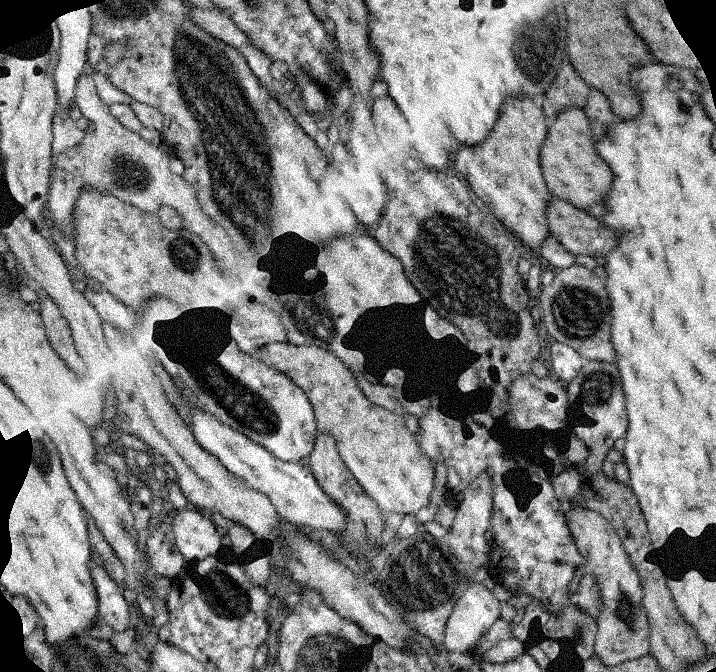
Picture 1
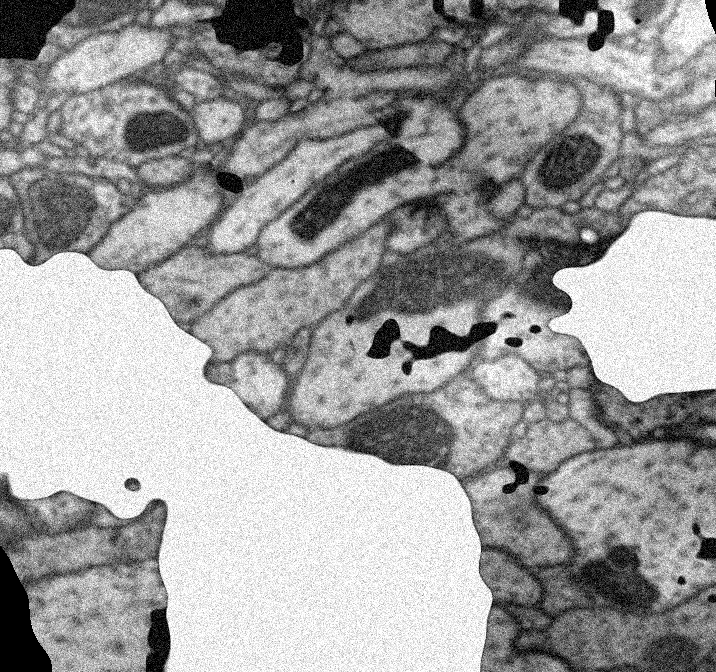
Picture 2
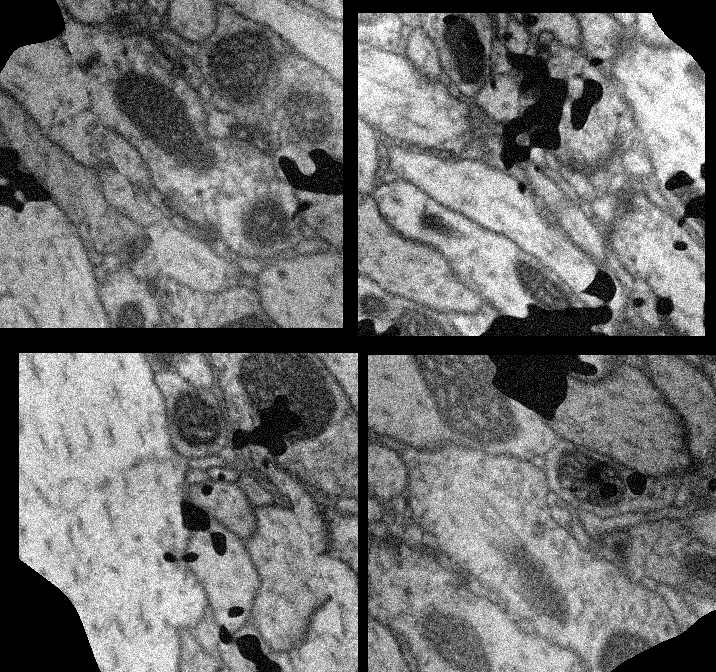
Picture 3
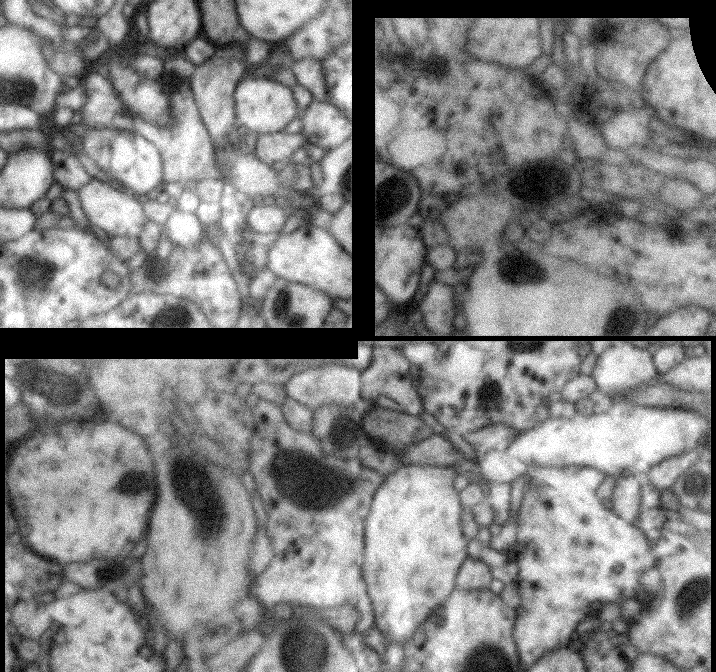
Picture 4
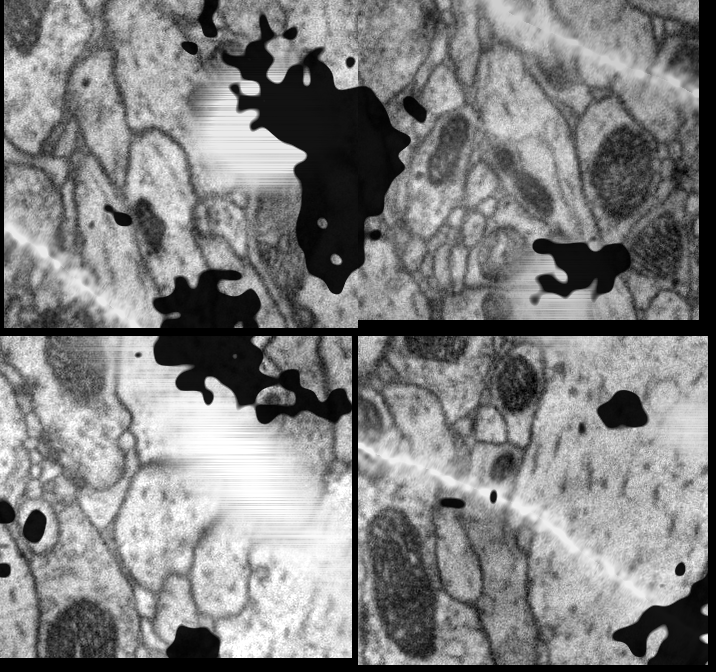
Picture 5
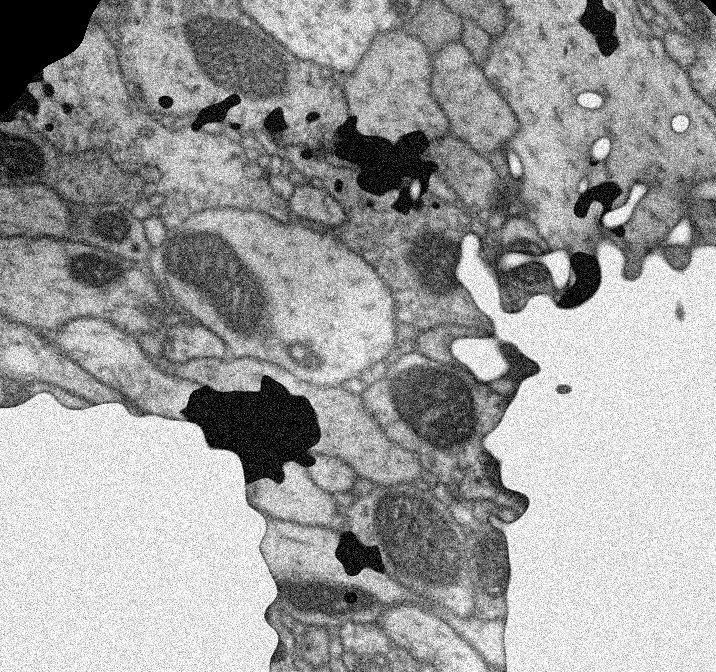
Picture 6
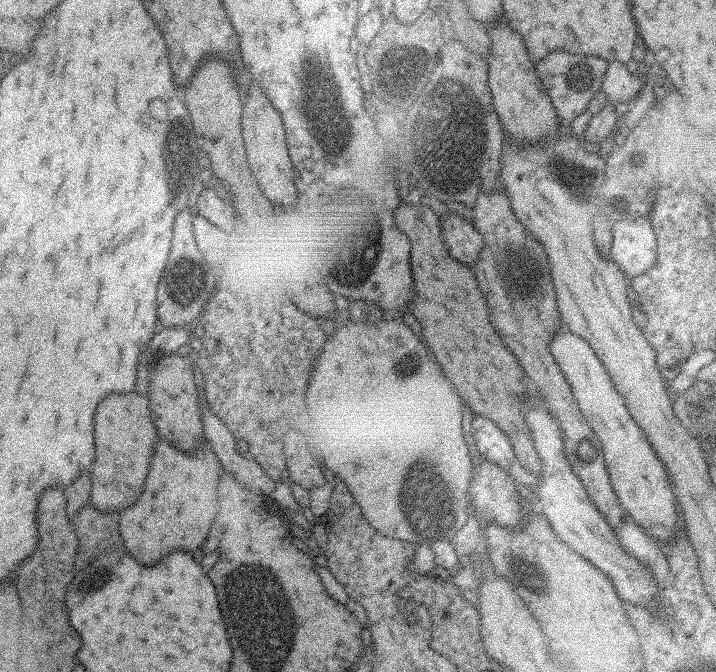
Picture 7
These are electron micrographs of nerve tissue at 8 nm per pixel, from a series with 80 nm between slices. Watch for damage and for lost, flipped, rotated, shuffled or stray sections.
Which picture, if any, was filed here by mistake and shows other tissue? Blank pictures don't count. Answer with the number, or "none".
4

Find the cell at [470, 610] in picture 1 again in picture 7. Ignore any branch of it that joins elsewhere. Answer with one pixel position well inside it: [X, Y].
[411, 0]

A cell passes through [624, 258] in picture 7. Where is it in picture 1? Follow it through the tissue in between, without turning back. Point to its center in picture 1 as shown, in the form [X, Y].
[196, 538]

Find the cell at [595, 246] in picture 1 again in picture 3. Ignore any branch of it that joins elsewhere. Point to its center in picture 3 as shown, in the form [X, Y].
[225, 500]

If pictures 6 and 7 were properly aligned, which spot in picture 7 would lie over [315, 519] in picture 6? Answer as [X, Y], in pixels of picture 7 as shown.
[512, 228]

